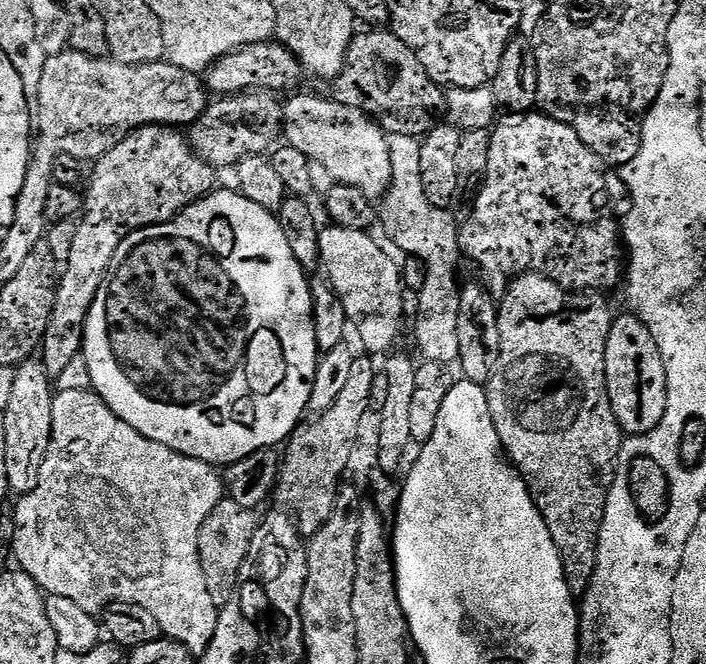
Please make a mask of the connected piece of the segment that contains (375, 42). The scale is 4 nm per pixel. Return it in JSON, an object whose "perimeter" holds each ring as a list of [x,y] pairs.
{"perimeter":[[[391,30],[385,32],[357,31],[353,36],[344,69],[334,77],[334,99],[351,108],[359,108],[373,118],[389,116],[392,120],[405,120],[420,124],[446,108],[446,92],[422,66],[418,54],[402,42]]]}

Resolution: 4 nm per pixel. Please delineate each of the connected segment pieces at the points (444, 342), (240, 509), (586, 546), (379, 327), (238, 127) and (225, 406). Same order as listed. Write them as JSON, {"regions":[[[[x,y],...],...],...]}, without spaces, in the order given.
{"regions":[[[[393,135],[388,141],[390,146],[390,162],[392,163],[392,183],[388,185],[387,192],[383,193],[384,200],[384,232],[401,248],[404,252],[409,252],[412,256],[417,256],[418,259],[424,260],[424,285],[420,288],[420,309],[416,312],[416,344],[420,347],[421,357],[430,362],[442,362],[443,364],[452,366],[460,359],[460,343],[458,342],[458,314],[460,313],[460,290],[462,287],[461,281],[456,281],[456,267],[462,261],[462,253],[460,251],[460,233],[458,231],[458,220],[455,220],[450,213],[444,208],[435,208],[433,197],[429,196],[428,191],[424,188],[422,182],[422,154],[420,153],[420,140],[412,136],[395,136]]],[[[227,498],[221,500],[218,506],[206,518],[202,530],[198,534],[198,554],[202,562],[202,574],[206,574],[206,586],[210,586],[210,596],[214,598],[217,606],[223,606],[232,601],[236,589],[240,583],[240,571],[246,562],[246,554],[250,550],[250,542],[254,542],[254,534],[258,523],[257,513],[246,506],[240,506],[238,502]]],[[[525,272],[517,276],[507,285],[503,293],[504,301],[498,304],[500,321],[500,357],[498,366],[486,380],[488,405],[494,426],[498,430],[500,447],[506,453],[513,468],[523,476],[528,484],[532,500],[538,506],[546,526],[550,530],[550,538],[554,538],[554,546],[558,546],[558,554],[562,558],[562,566],[566,574],[566,582],[570,586],[573,596],[580,598],[588,590],[592,581],[594,566],[598,562],[598,542],[600,541],[600,527],[604,521],[604,507],[616,477],[616,463],[620,461],[620,448],[626,439],[626,434],[620,429],[618,418],[614,418],[614,406],[610,402],[610,394],[606,386],[606,338],[610,338],[610,326],[614,319],[614,311],[608,305],[608,300],[600,290],[569,290],[557,280],[551,280],[539,272]]],[[[341,224],[321,227],[320,261],[322,269],[328,275],[327,283],[345,307],[347,319],[353,325],[356,323],[356,332],[360,335],[361,342],[369,348],[365,349],[372,354],[387,353],[404,328],[404,284],[400,281],[399,266],[384,253],[383,246],[368,234],[363,228],[347,228]]],[[[252,88],[248,92],[237,92],[234,96],[213,99],[208,109],[191,125],[192,147],[218,170],[231,169],[248,155],[267,153],[277,143],[276,135],[281,135],[284,126],[285,101],[280,99],[269,88]]],[[[221,190],[213,191],[211,194],[205,196],[203,200],[196,201],[195,204],[190,205],[189,208],[184,209],[180,215],[174,217],[172,220],[168,220],[165,224],[155,224],[149,228],[134,230],[122,242],[122,246],[118,246],[118,250],[112,255],[112,261],[108,267],[106,278],[94,298],[94,306],[90,306],[90,314],[84,323],[84,351],[82,353],[88,368],[91,370],[92,388],[96,395],[102,397],[106,404],[110,406],[124,422],[130,426],[134,426],[134,430],[138,430],[146,438],[170,446],[170,450],[180,452],[182,455],[189,456],[190,458],[204,460],[207,464],[213,466],[227,466],[238,462],[242,458],[246,458],[246,454],[254,454],[254,450],[276,448],[277,446],[283,445],[288,437],[291,436],[292,431],[296,429],[296,425],[305,419],[306,413],[309,411],[308,403],[310,402],[312,383],[314,382],[318,361],[318,349],[315,340],[315,318],[313,316],[314,289],[312,290],[311,286],[308,285],[309,273],[298,262],[294,250],[290,250],[290,242],[282,230],[279,219],[277,219],[271,211],[264,209],[256,202],[252,202],[250,198],[241,195],[239,191],[220,191]]]]}

